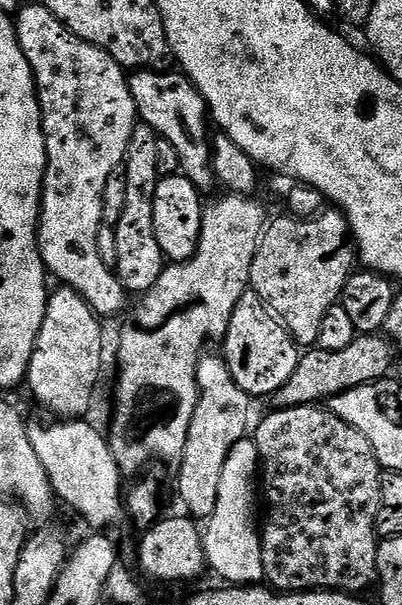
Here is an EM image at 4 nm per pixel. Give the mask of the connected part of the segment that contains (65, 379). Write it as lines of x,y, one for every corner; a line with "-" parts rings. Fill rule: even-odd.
61,286
59,289
53,290
48,296
48,312
44,318
44,324
42,329
38,333
38,341
36,342
36,351
32,354
32,360
28,366
28,374
26,376
26,387
29,387
32,390
32,395
45,407
46,410
52,414
52,417
55,417
60,421
76,421
81,417
87,416
84,415
92,407
92,394
96,391
96,382
100,379
100,366
104,363
104,331
100,328
101,320
98,318
95,311
90,309
90,305
82,296
76,291
71,291
70,288
66,286

